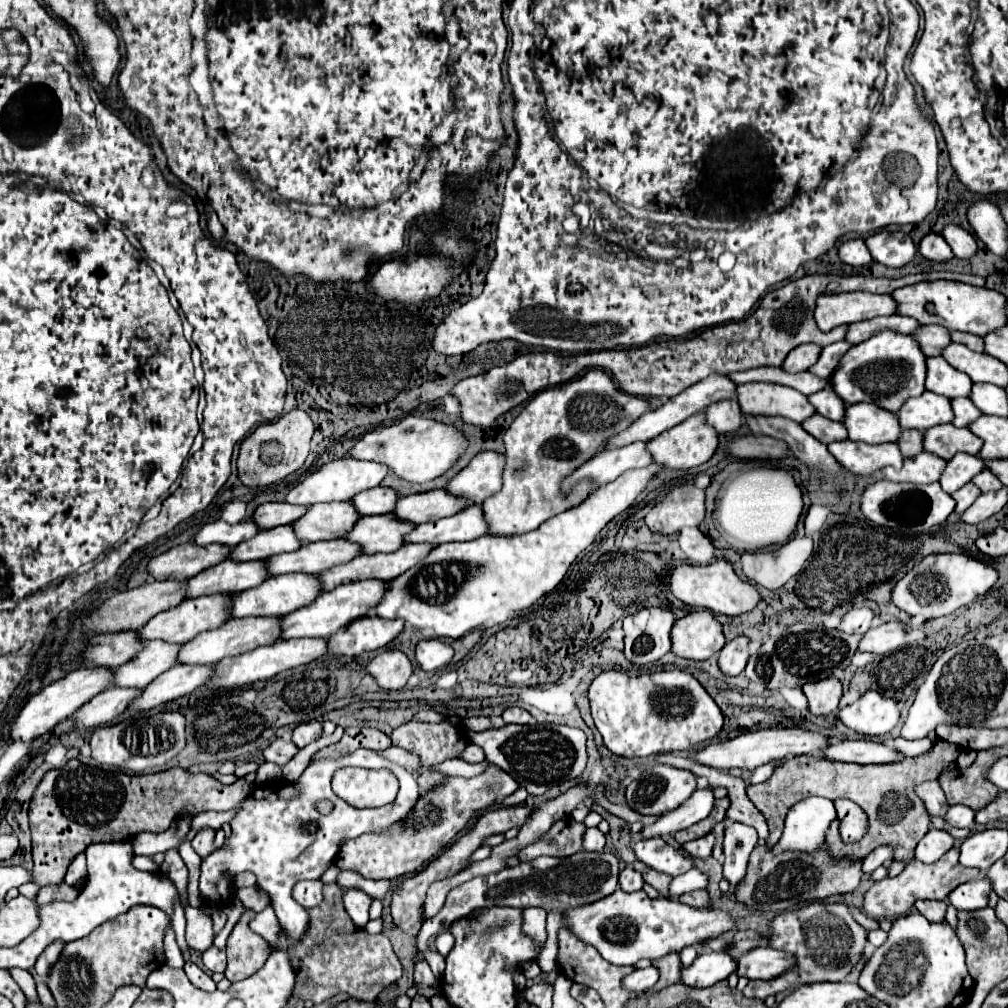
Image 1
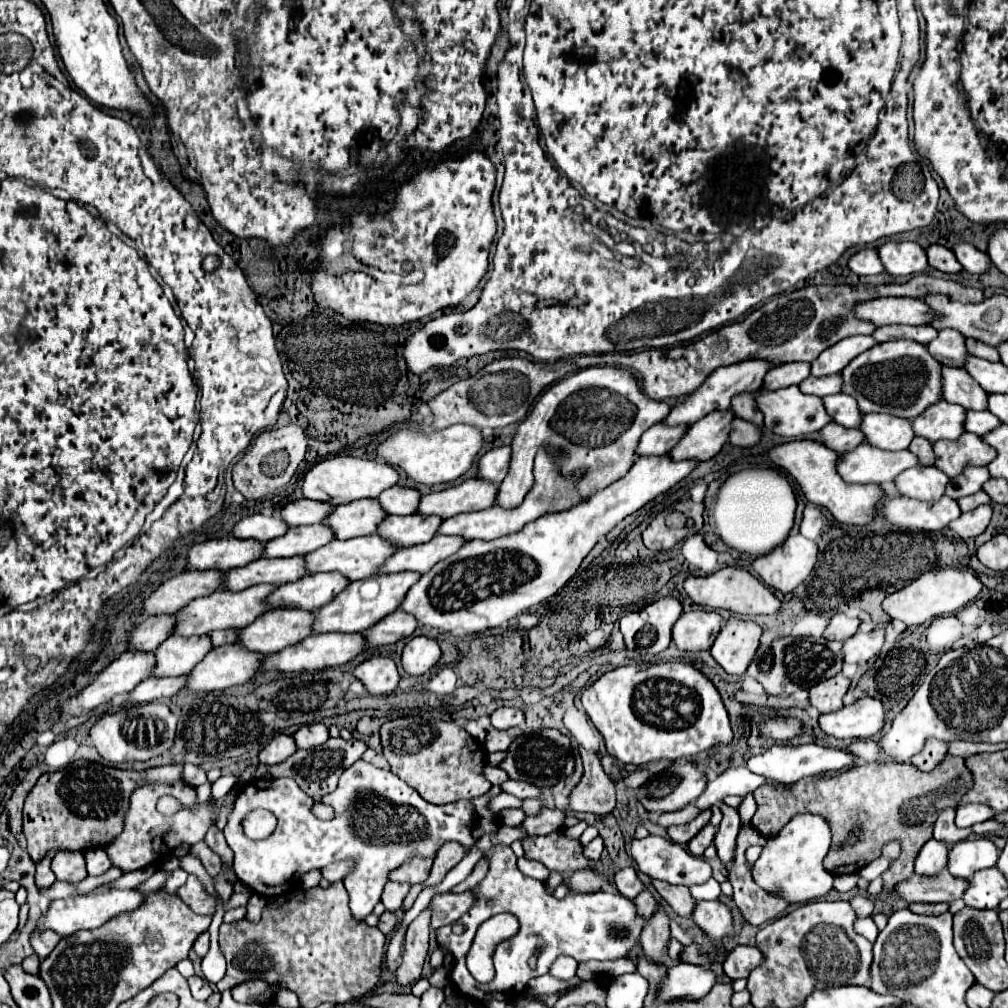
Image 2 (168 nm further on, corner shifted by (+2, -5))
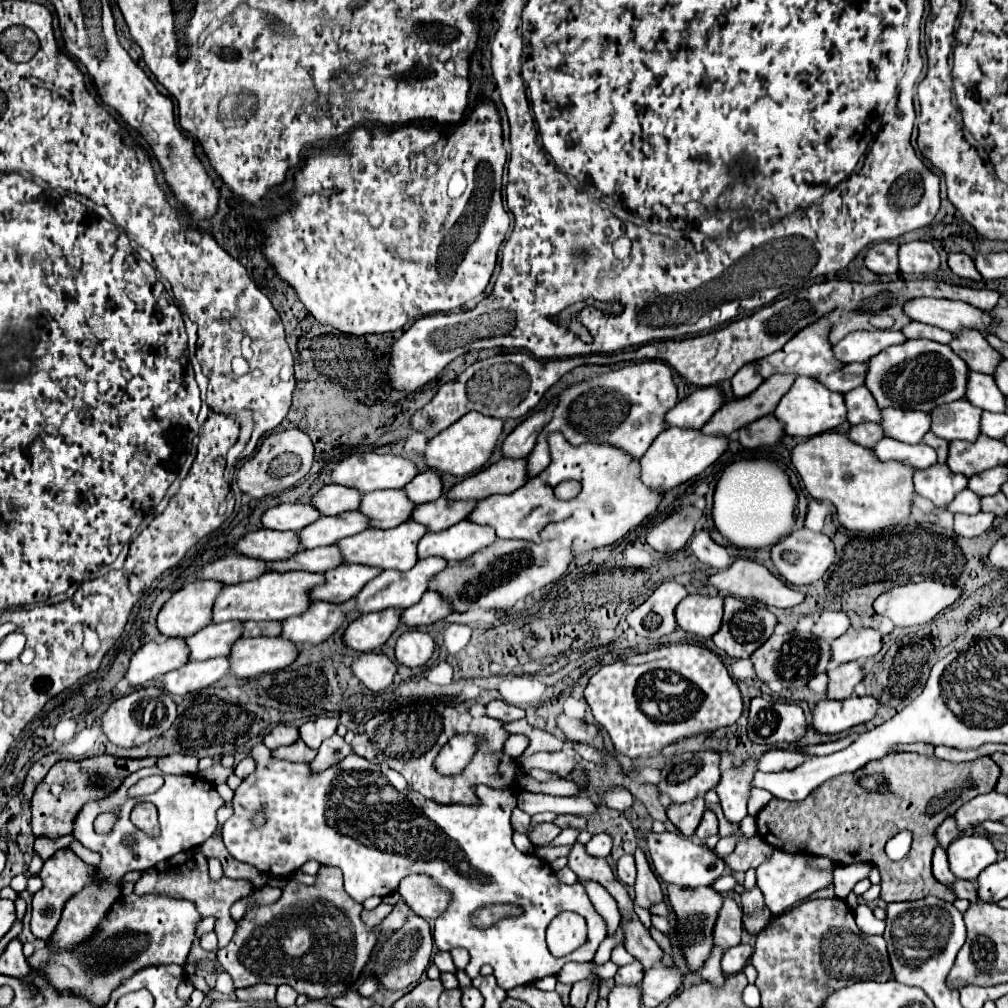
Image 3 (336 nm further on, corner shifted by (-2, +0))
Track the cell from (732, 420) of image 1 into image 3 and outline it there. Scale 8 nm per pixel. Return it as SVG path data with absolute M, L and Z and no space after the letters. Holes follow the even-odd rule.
M774 415L760 417L760 419L744 425L742 429L738 429L738 441L748 449L762 447L762 445L774 445L780 441L782 435L784 435L784 431L780 429L780 423L776 421Z

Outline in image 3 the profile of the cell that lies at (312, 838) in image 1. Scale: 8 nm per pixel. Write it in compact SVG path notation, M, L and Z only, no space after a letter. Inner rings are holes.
M260 743L252 749L252 757L258 767L252 775L248 775L240 787L234 791L234 815L224 823L222 837L230 855L238 861L244 861L256 867L260 873L268 873L274 877L290 877L298 871L306 861L316 859L322 865L336 865L344 873L346 893L356 901L364 903L370 897L386 897L396 891L402 877L410 873L428 873L432 879L452 891L452 905L434 921L434 943L440 951L450 951L454 947L464 947L470 951L470 965L466 965L466 973L470 979L478 977L480 967L484 963L494 967L494 977L498 985L508 991L518 985L526 985L538 981L546 975L558 975L564 963L568 961L592 961L598 945L606 939L606 921L590 903L584 887L580 883L564 885L554 875L552 867L538 859L532 853L520 853L512 843L512 825L510 815L516 807L516 791L514 789L492 789L480 785L478 803L474 805L440 805L436 801L424 799L420 793L408 789L404 777L388 765L368 761L358 755L348 755L336 769L328 769L320 773L320 777L308 777L306 763L290 763L274 759L272 753ZM256 811L266 813L266 825L254 827L252 815ZM488 905L520 905L524 909L522 915L504 917L492 927L478 929L472 925L470 917L478 907ZM562 911L576 911L588 923L588 939L582 947L578 947L572 955L562 959L550 955L544 933L550 921Z

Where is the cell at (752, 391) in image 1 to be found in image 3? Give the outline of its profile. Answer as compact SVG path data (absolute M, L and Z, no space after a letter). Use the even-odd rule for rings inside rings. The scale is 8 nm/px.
M796 377L796 385L780 399L776 411L776 419L784 425L786 435L796 435L796 437L812 437L824 431L830 431L838 427L840 423L846 421L846 405L844 397L840 393L832 393L824 389L818 381L810 377Z

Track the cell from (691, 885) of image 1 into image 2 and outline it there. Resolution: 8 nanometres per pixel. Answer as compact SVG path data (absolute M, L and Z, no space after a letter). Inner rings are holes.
M710 878L708 882L704 882L704 884L700 884L700 886L692 886L690 892L692 892L698 900L718 900L718 896L722 894L722 892L720 892L720 884L718 884L714 878Z

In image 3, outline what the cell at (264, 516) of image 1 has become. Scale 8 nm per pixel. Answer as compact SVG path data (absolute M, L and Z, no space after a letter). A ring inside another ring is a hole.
M324 485L312 499L310 505L320 511L320 515L340 515L344 511L356 511L360 505L360 493L356 489L340 485Z

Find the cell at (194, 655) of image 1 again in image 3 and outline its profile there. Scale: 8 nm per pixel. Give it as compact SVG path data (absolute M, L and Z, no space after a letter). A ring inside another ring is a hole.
M314 601L306 613L282 621L280 637L296 645L304 645L304 643L316 645L328 639L332 633L336 633L344 623L344 619L346 615L338 605Z

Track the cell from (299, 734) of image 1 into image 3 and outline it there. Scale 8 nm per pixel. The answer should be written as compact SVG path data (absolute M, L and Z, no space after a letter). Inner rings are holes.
M318 717L316 721L308 721L300 727L300 739L310 747L318 749L320 743L336 733L338 721L332 717Z

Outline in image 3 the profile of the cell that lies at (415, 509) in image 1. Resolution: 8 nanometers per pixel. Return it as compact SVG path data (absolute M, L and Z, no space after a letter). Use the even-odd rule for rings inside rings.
M500 459L490 467L466 477L454 485L446 497L452 501L482 501L492 495L516 491L526 483L524 459Z

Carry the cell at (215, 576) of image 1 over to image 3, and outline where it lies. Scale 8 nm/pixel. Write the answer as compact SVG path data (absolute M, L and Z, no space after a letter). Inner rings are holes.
M328 545L328 547L316 547L316 549L300 549L298 553L294 553L288 559L282 561L272 561L268 563L268 571L312 571L312 573L324 573L328 569L334 569L340 561L340 551L336 549L336 545Z

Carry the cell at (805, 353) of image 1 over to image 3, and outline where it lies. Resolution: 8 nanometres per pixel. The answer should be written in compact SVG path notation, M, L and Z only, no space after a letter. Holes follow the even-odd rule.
M778 373L768 377L752 395L722 405L710 417L708 425L704 425L700 429L702 435L730 437L734 431L742 429L750 421L770 415L774 411L774 407L778 405L780 397L784 397L790 391L794 379L796 379L794 375L778 375Z

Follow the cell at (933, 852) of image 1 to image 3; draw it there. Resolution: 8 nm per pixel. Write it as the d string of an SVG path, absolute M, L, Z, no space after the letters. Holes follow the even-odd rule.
M940 845L934 849L934 857L932 857L932 873L936 877L936 881L950 885L956 877L948 867L948 857L946 857L946 849L942 849Z

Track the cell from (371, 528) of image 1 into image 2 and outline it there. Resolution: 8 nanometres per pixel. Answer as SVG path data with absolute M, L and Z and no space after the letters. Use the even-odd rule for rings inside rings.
M422 514L388 516L378 526L378 536L394 542L398 548L406 548L432 540L436 536L436 526L440 526L440 522L442 518Z

